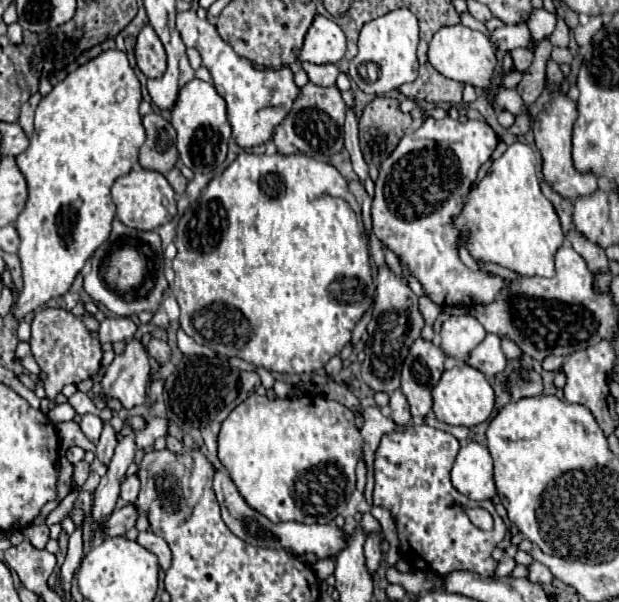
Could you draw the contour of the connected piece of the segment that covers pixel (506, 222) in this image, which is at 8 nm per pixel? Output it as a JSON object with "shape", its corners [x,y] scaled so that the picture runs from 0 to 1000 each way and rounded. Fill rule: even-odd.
{"shape":[[[845,236],[826,239],[809,262],[796,266],[793,282],[784,289],[784,296],[777,302],[771,302],[771,309],[767,306],[761,309],[745,352],[732,362],[732,372],[738,375],[742,389],[751,389],[751,382],[758,385],[754,419],[767,432],[806,439],[813,445],[822,445],[822,449],[842,455],[842,458],[890,462],[897,455],[893,425],[897,425],[900,412],[910,405],[913,392],[910,392],[903,359],[900,359],[893,339],[877,326],[877,319],[871,312],[864,272],[861,272],[861,249]]]}

